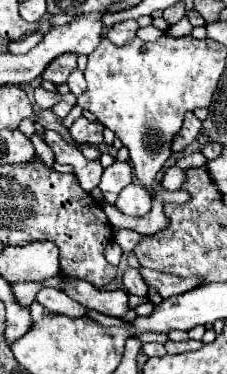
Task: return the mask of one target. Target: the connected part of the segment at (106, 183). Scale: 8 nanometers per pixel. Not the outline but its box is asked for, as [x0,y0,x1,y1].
[100,162,134,204]

